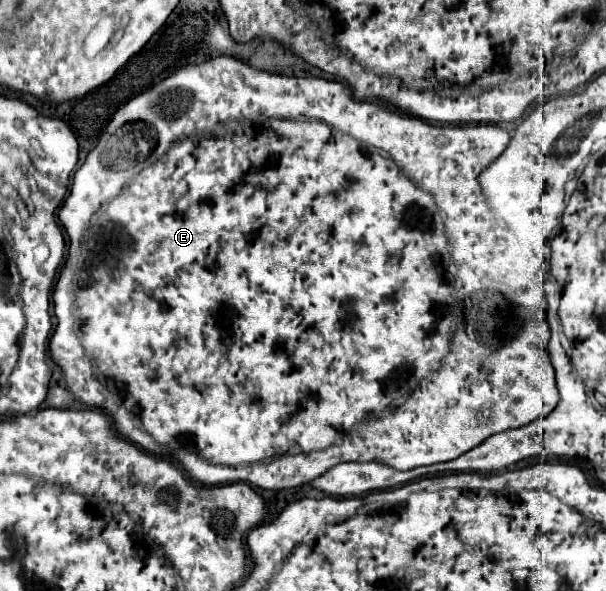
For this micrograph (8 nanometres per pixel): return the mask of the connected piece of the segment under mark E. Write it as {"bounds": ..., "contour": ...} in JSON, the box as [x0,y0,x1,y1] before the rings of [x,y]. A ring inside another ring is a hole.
{"bounds":[49,56,559,490],"contour":[[[219,56],[219,58],[215,58],[215,60],[209,60],[209,62],[205,62],[205,64],[197,64],[197,66],[185,66],[185,68],[181,68],[181,70],[177,70],[177,72],[175,72],[175,74],[173,74],[173,76],[169,76],[169,78],[165,78],[165,80],[161,80],[161,82],[159,82],[159,84],[157,84],[157,86],[153,86],[153,88],[149,88],[149,90],[147,90],[147,92],[143,92],[143,94],[139,94],[139,96],[135,96],[135,98],[133,98],[133,100],[129,100],[129,102],[127,102],[127,104],[125,104],[125,106],[123,106],[123,108],[119,108],[119,110],[117,110],[117,112],[115,112],[115,116],[113,116],[113,120],[111,120],[111,122],[109,122],[109,124],[107,124],[107,128],[105,128],[105,132],[103,132],[103,136],[101,136],[101,140],[99,140],[99,144],[97,144],[97,146],[95,146],[95,148],[93,148],[93,150],[91,150],[91,152],[89,152],[89,156],[87,156],[87,160],[85,160],[85,164],[83,164],[83,166],[81,166],[81,168],[79,168],[79,170],[77,170],[77,172],[75,172],[75,176],[73,176],[73,186],[71,186],[71,192],[69,192],[69,196],[67,196],[67,200],[65,200],[65,202],[63,202],[63,206],[61,206],[61,210],[58,210],[58,213],[57,213],[57,215],[58,215],[58,218],[59,218],[59,220],[61,220],[61,224],[63,224],[63,226],[64,226],[64,228],[65,228],[65,230],[67,230],[67,234],[69,234],[69,241],[70,241],[70,245],[69,245],[69,255],[68,255],[68,259],[67,259],[67,260],[66,260],[66,262],[65,262],[65,264],[64,264],[64,268],[63,268],[63,269],[62,269],[62,271],[61,271],[61,278],[59,278],[59,284],[57,284],[57,288],[55,288],[55,292],[53,292],[53,300],[55,300],[55,316],[57,316],[57,320],[59,320],[59,324],[57,324],[57,328],[55,328],[55,332],[53,332],[53,336],[51,336],[51,342],[49,342],[49,350],[51,350],[51,356],[53,356],[53,360],[55,360],[55,362],[57,362],[57,364],[59,364],[59,366],[61,366],[61,370],[63,370],[63,374],[65,374],[65,382],[67,382],[67,388],[69,388],[69,390],[71,390],[71,392],[73,392],[73,394],[75,394],[75,396],[77,396],[77,398],[79,398],[79,400],[81,400],[81,403],[82,403],[82,405],[83,405],[83,406],[85,406],[85,407],[88,407],[88,408],[92,408],[92,406],[93,406],[93,408],[101,408],[101,410],[105,410],[105,412],[107,412],[107,414],[111,414],[111,416],[113,416],[113,422],[115,422],[115,428],[117,428],[117,430],[119,430],[119,434],[123,434],[123,436],[125,436],[125,438],[129,438],[129,440],[131,440],[131,442],[133,442],[133,444],[139,444],[139,446],[143,446],[143,448],[145,448],[145,450],[149,450],[149,452],[151,452],[151,454],[159,454],[159,456],[161,456],[161,454],[165,454],[165,452],[163,452],[163,446],[161,446],[161,444],[167,444],[167,446],[169,446],[169,448],[171,448],[171,450],[177,450],[177,454],[173,454],[173,452],[171,452],[171,454],[167,454],[167,456],[171,456],[171,458],[173,458],[173,460],[177,460],[177,462],[179,462],[179,464],[181,464],[181,466],[183,466],[183,470],[185,470],[185,472],[187,472],[187,476],[189,476],[189,478],[191,478],[191,480],[195,480],[195,482],[201,482],[201,484],[207,484],[207,486],[217,486],[217,484],[231,484],[231,482],[247,482],[247,484],[251,484],[251,486],[255,486],[255,488],[263,488],[263,490],[283,490],[283,488],[295,488],[295,486],[303,486],[303,484],[309,484],[309,482],[311,482],[311,480],[315,480],[315,478],[319,478],[319,476],[321,476],[321,474],[325,474],[325,472],[327,472],[327,470],[331,470],[331,468],[333,468],[333,466],[337,466],[337,464],[341,464],[341,462],[369,462],[369,460],[377,460],[377,462],[383,462],[383,464],[387,464],[387,466],[393,466],[393,468],[397,468],[397,470],[411,470],[411,468],[417,468],[417,466],[429,466],[429,464],[437,464],[437,462],[449,462],[449,460],[455,460],[455,458],[459,458],[459,456],[461,456],[461,454],[465,454],[465,452],[469,452],[469,450],[473,450],[473,448],[475,448],[475,446],[479,446],[479,444],[483,444],[483,442],[485,442],[485,440],[487,440],[487,438],[489,438],[489,436],[493,436],[493,434],[499,434],[499,432],[503,432],[503,430],[509,430],[509,428],[521,428],[521,426],[523,426],[523,424],[529,424],[529,422],[533,422],[533,420],[537,420],[537,418],[541,418],[541,416],[545,416],[545,414],[549,414],[549,412],[551,412],[551,410],[553,410],[553,408],[555,408],[555,406],[557,406],[557,400],[559,400],[559,394],[557,394],[557,388],[555,388],[555,370],[553,370],[553,366],[551,366],[551,360],[549,360],[549,354],[547,354],[547,350],[545,350],[545,348],[541,348],[541,346],[539,346],[539,334],[537,334],[537,324],[539,324],[539,318],[537,318],[537,316],[535,316],[535,312],[533,312],[533,310],[531,310],[531,308],[529,308],[529,306],[531,306],[531,302],[529,302],[529,300],[461,300],[461,294],[469,294],[469,290],[479,290],[479,292],[499,292],[499,294],[531,294],[531,288],[533,288],[533,284],[537,284],[537,278],[539,278],[539,274],[537,274],[537,272],[539,272],[539,268],[541,268],[541,266],[537,266],[537,262],[535,262],[535,256],[533,256],[533,252],[531,252],[531,250],[529,250],[529,248],[527,248],[527,246],[523,246],[523,244],[521,244],[521,242],[519,242],[519,238],[517,238],[517,236],[515,236],[515,234],[513,234],[513,232],[511,232],[511,230],[509,230],[509,228],[507,228],[507,224],[505,224],[505,222],[503,222],[503,220],[501,220],[501,218],[499,218],[499,216],[497,216],[497,214],[495,214],[495,212],[493,212],[493,208],[491,208],[491,206],[489,206],[489,202],[487,202],[487,198],[485,198],[485,196],[483,196],[483,192],[481,192],[481,188],[479,188],[479,182],[477,182],[477,176],[479,176],[479,174],[481,174],[481,172],[483,172],[483,170],[485,170],[485,168],[487,168],[487,166],[489,166],[489,164],[491,164],[491,162],[493,162],[493,160],[495,160],[495,158],[497,158],[497,156],[501,156],[501,152],[503,152],[503,150],[505,150],[505,146],[507,146],[507,144],[509,144],[509,138],[511,138],[511,136],[509,136],[509,132],[507,132],[507,130],[505,130],[505,128],[501,128],[501,126],[497,126],[497,124],[485,124],[485,126],[433,126],[433,124],[429,124],[429,122],[423,122],[423,120],[421,120],[421,118],[417,118],[417,116],[407,116],[407,114],[405,114],[405,112],[399,112],[399,110],[397,110],[397,108],[393,108],[393,106],[389,106],[389,104],[387,104],[387,106],[385,106],[385,104],[381,104],[381,102],[379,102],[379,100],[377,100],[377,102],[371,102],[371,100],[357,100],[357,98],[353,98],[353,96],[351,96],[351,90],[349,90],[349,88],[347,88],[347,86],[345,86],[345,84],[339,84],[339,82],[331,82],[331,80],[323,80],[323,78],[289,78],[289,76],[279,76],[279,74],[269,74],[269,72],[261,72],[261,70],[255,70],[255,68],[251,68],[251,66],[247,66],[247,64],[243,64],[243,62],[239,62],[239,60],[235,60],[235,58],[229,58],[229,56]],[[277,118],[313,118],[313,120],[319,120],[319,122],[313,122],[313,120],[277,120]],[[112,224],[113,224],[113,225],[114,225],[114,226],[122,226],[122,227],[123,227],[123,228],[125,228],[125,232],[127,232],[127,234],[129,234],[129,236],[131,236],[131,240],[133,240],[133,244],[131,244],[131,248],[129,248],[129,252],[125,252],[125,256],[123,256],[123,260],[121,260],[121,258],[117,258],[117,260],[113,260],[113,262],[111,262],[111,260],[95,260],[95,256],[93,256],[93,258],[91,258],[91,257],[90,257],[90,253],[91,253],[91,251],[92,251],[92,250],[93,250],[93,249],[94,249],[94,248],[95,248],[95,245],[96,245],[96,239],[97,239],[97,237],[96,237],[96,232],[99,232],[99,231],[101,231],[101,230],[102,230],[102,229],[106,229],[106,230],[111,230],[111,229],[112,229]],[[445,238],[447,238],[447,239],[448,239],[448,246],[449,246],[449,252],[450,252],[450,256],[451,256],[451,257],[450,257],[450,258],[449,258],[449,260],[448,260],[448,261],[447,261],[447,262],[446,262],[446,264],[445,264],[445,265],[444,265],[444,267],[445,267],[445,270],[446,270],[446,271],[445,271],[445,272],[443,272],[443,266],[441,266],[441,258],[443,258],[443,254],[445,254],[445,252],[447,252],[447,240],[445,240]],[[458,301],[463,301],[463,317],[462,317],[462,318],[460,318],[460,320],[459,320],[459,314],[458,314],[458,313],[457,313],[457,312],[456,312],[456,310],[455,310],[455,309],[454,309],[454,308],[453,308],[453,307],[455,307],[455,306],[456,306],[456,305],[457,305],[457,302],[458,302]],[[435,302],[453,302],[453,304],[451,304],[451,313],[452,313],[452,315],[453,315],[453,317],[454,317],[454,321],[453,321],[453,323],[452,323],[452,326],[451,326],[451,332],[452,332],[452,340],[451,340],[451,344],[449,344],[449,352],[448,352],[448,354],[447,354],[447,356],[445,356],[445,358],[443,358],[443,360],[441,360],[441,366],[429,366],[429,370],[427,370],[427,374],[421,374],[421,376],[425,376],[425,378],[419,378],[419,376],[417,376],[417,374],[419,374],[419,372],[417,372],[417,370],[415,370],[415,364],[413,364],[413,362],[417,362],[417,360],[419,360],[419,358],[423,358],[423,356],[425,356],[425,351],[426,351],[426,350],[427,350],[427,348],[426,348],[426,347],[427,347],[427,346],[425,346],[425,344],[427,344],[427,342],[429,342],[429,324],[433,324],[433,316],[435,316],[435,308],[433,308],[433,304],[435,304]],[[407,344],[416,344],[416,346],[415,346],[415,354],[411,354],[411,352],[407,352]],[[111,382],[117,382],[117,386],[121,386],[121,382],[125,382],[125,384],[127,384],[127,402],[129,402],[129,406],[133,406],[133,408],[135,408],[135,410],[137,410],[137,414],[139,414],[139,418],[141,418],[141,424],[143,424],[143,428],[145,428],[145,430],[147,430],[147,432],[145,432],[145,430],[141,430],[141,424],[139,424],[139,422],[137,422],[137,418],[135,418],[135,416],[133,416],[133,414],[131,414],[131,412],[129,412],[129,410],[127,410],[127,408],[125,408],[125,406],[123,406],[123,402],[121,402],[121,398],[119,398],[119,396],[121,396],[121,392],[119,392],[119,394],[111,394],[111,392],[109,392],[109,390],[107,390],[107,388],[109,388],[109,386],[111,386]],[[373,418],[377,418],[377,422],[369,422],[369,426],[357,426],[357,424],[361,424],[361,422],[367,422],[367,420],[373,420]]]}

